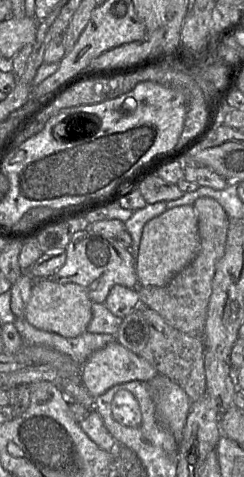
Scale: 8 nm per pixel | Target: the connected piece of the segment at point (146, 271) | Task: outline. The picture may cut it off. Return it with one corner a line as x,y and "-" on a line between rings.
193,205
168,208
162,214
149,220
143,227
136,256
135,271
139,286
165,286
199,252
200,238
198,218

